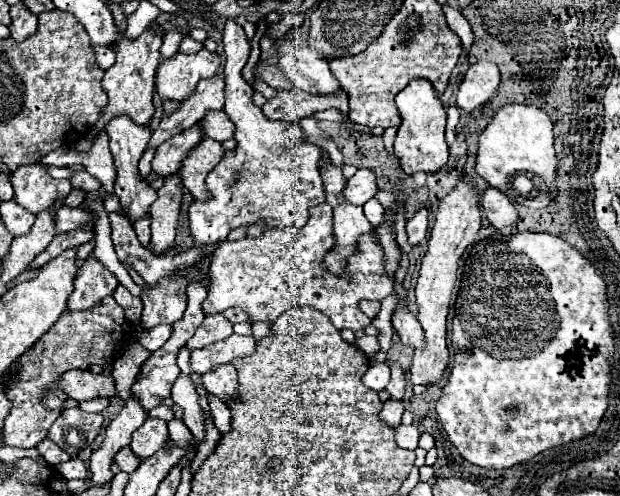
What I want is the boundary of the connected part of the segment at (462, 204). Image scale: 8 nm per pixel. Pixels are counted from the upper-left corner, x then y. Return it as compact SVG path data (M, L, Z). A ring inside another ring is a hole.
M464 177L460 183L440 201L436 223L430 233L428 251L422 259L416 283L416 305L418 305L418 321L426 333L426 349L414 351L414 361L410 367L410 381L412 385L418 383L434 383L440 379L446 363L448 363L448 347L446 347L446 315L450 305L450 295L456 283L458 273L458 259L462 257L464 249L474 243L474 235L480 229L480 207L478 195Z

